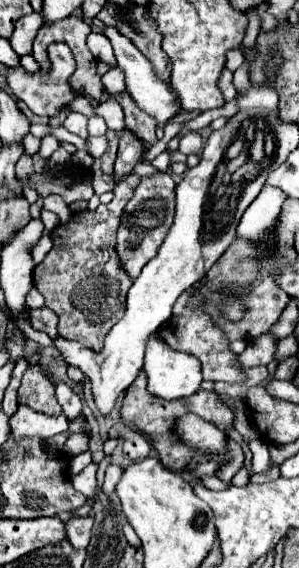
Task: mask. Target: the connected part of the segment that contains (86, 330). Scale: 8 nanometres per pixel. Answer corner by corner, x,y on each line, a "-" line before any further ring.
137,174
129,176
115,186
115,198
109,204
101,204
95,212
73,214
71,224
57,226
51,232
51,252
33,272
35,288
45,296
45,306
59,316
59,334
95,352
101,352
107,332
125,314
125,296
133,280
117,264
117,252
113,252
113,248
123,208
139,182
141,178

